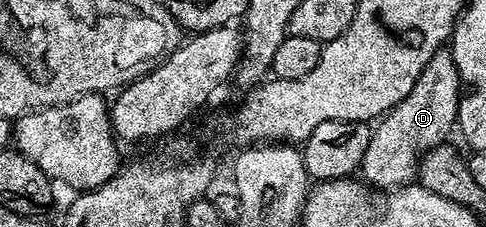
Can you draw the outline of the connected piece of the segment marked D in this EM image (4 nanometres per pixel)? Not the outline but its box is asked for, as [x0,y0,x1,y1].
[361,48,462,191]

